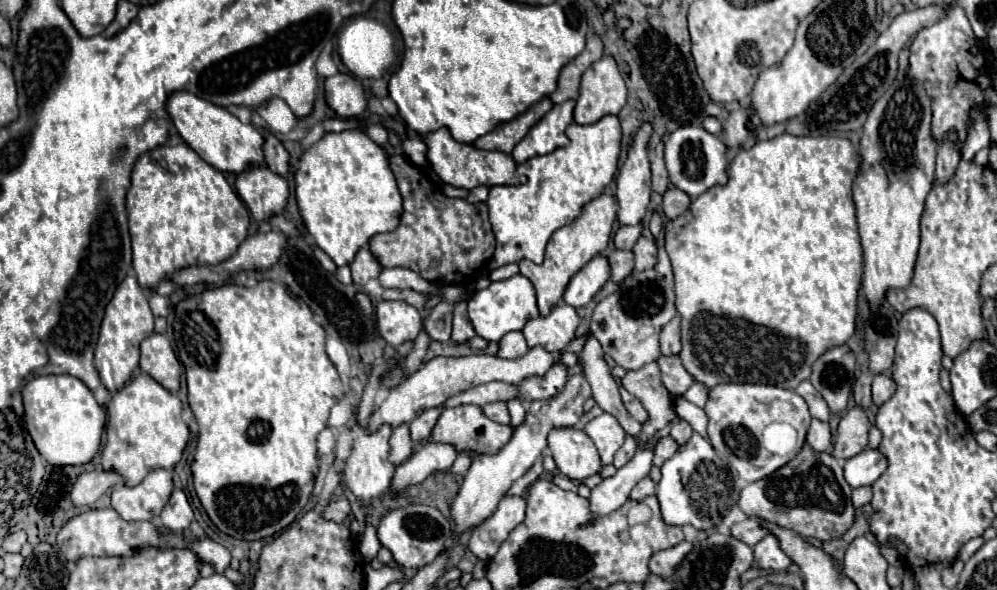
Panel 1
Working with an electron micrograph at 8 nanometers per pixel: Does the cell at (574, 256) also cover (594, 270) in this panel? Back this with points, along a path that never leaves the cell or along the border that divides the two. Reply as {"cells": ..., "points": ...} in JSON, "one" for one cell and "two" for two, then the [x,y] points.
{"cells":"two","points":[[563,303],[562,296],[566,286],[568,286],[568,282],[570,282],[570,278],[588,264],[592,258],[606,254]]}

